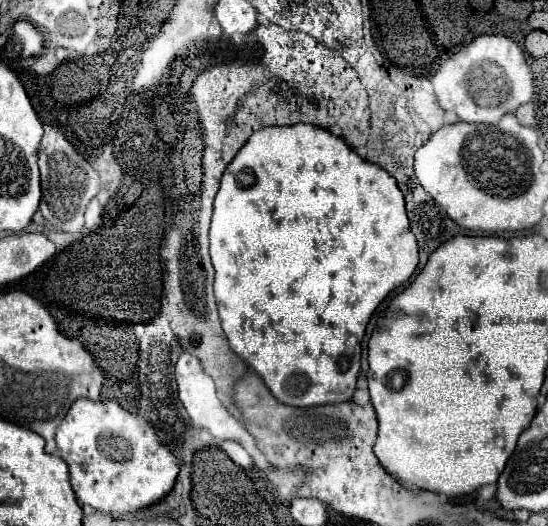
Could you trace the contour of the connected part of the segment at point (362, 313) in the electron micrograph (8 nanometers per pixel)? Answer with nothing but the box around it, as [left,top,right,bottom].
[209,124,417,408]

